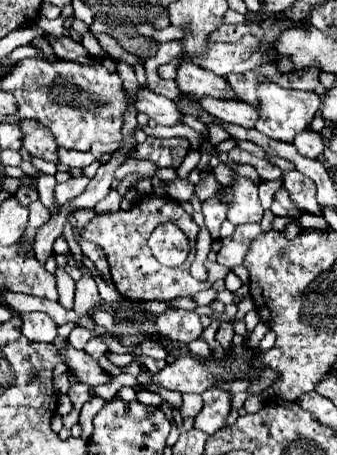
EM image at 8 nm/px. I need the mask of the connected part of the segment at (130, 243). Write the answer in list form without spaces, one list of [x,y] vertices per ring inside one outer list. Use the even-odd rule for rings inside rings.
[[[144,195],[144,199],[140,199],[140,203],[136,207],[132,207],[130,211],[116,211],[116,213],[106,213],[106,215],[94,215],[82,229],[82,239],[96,243],[98,247],[104,249],[106,259],[110,263],[110,271],[112,271],[112,281],[116,285],[116,289],[120,291],[122,297],[130,299],[130,301],[144,301],[144,299],[176,299],[176,297],[184,297],[184,295],[194,295],[198,291],[204,289],[202,283],[198,283],[192,275],[190,275],[190,265],[192,265],[192,257],[194,257],[194,243],[196,243],[196,229],[194,229],[194,219],[190,217],[190,213],[186,213],[180,203],[176,203],[170,197],[148,197]],[[164,221],[172,221],[178,227],[182,227],[182,231],[190,237],[190,245],[192,245],[192,253],[188,257],[188,261],[182,267],[176,269],[168,269],[162,267],[150,253],[148,249],[148,235],[152,233],[152,229]]]

